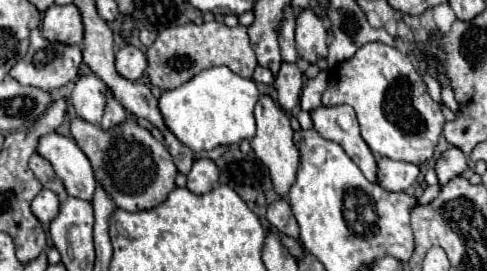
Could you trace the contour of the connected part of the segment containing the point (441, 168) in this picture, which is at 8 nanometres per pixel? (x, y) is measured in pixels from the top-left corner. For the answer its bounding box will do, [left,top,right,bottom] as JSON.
[433,147,469,185]

